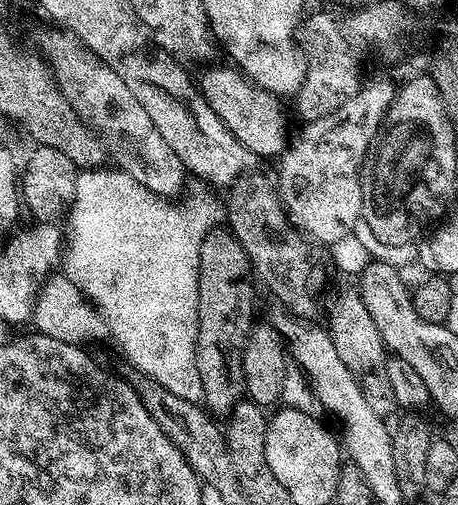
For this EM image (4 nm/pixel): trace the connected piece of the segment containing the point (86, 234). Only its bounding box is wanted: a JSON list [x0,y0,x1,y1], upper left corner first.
[63,169,219,401]

